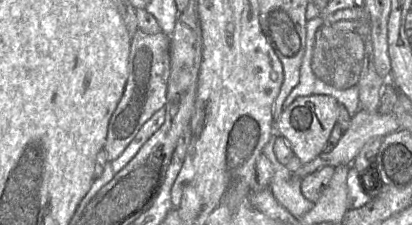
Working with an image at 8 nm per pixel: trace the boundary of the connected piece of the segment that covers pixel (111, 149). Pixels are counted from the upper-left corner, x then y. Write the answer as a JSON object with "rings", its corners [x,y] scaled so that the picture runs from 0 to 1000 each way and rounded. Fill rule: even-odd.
{"rings":[[[335,133],[318,160],[311,351],[301,413],[262,547],[252,671],[269,720],[284,707],[328,613],[350,547],[403,458],[413,333],[413,164],[398,142],[357,151]]]}

